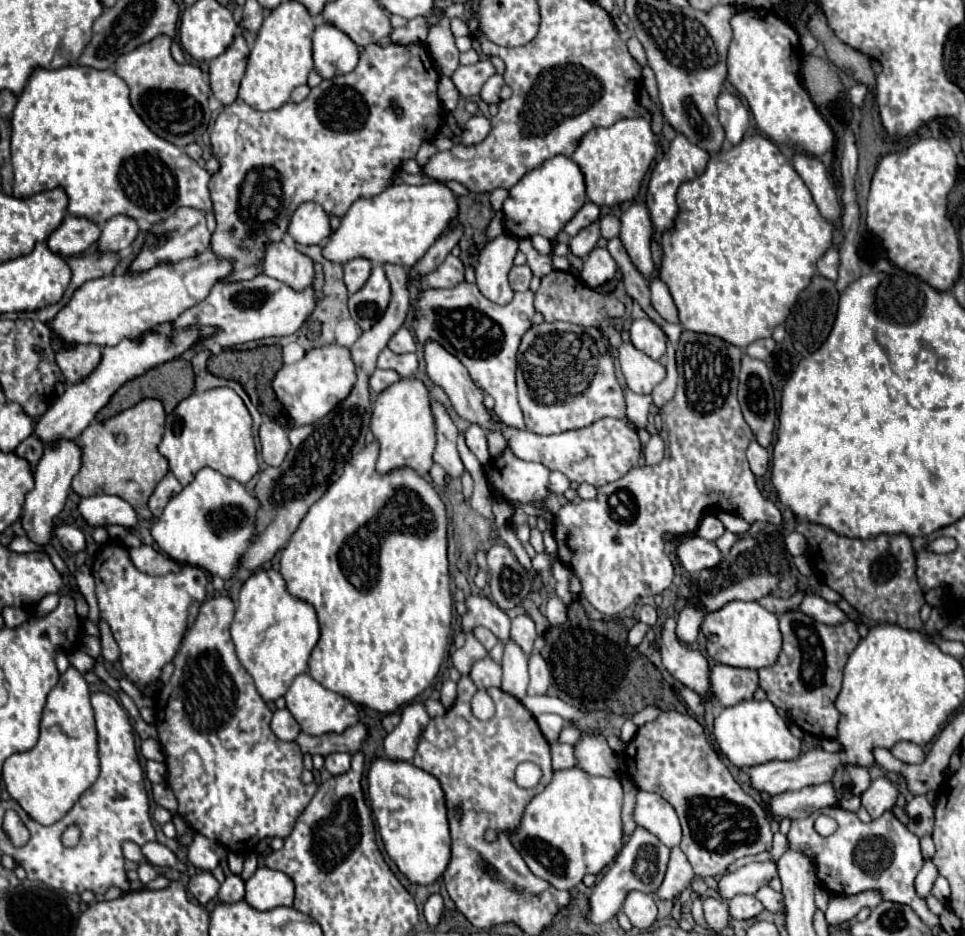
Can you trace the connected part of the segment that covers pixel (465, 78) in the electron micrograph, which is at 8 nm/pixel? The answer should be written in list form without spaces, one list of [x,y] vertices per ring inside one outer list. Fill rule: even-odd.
[[[481,60],[477,64],[473,64],[473,66],[459,66],[455,70],[455,74],[451,76],[451,82],[455,84],[455,88],[465,98],[473,98],[473,96],[477,96],[481,92],[481,86],[493,74],[495,74],[495,66],[491,64],[491,60]]]

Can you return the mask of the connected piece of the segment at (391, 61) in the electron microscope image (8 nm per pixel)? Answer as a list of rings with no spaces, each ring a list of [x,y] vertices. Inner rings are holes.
[[[371,44],[359,56],[359,64],[353,72],[323,80],[319,86],[311,88],[309,96],[299,104],[287,102],[279,110],[259,112],[237,98],[231,106],[225,106],[211,130],[213,156],[217,156],[221,168],[209,182],[213,212],[217,218],[211,250],[217,258],[233,262],[231,274],[221,282],[243,282],[263,274],[261,260],[265,246],[283,240],[291,214],[301,202],[315,200],[327,212],[335,210],[337,216],[343,216],[357,198],[377,196],[391,186],[403,158],[415,158],[419,146],[427,138],[423,132],[425,120],[435,118],[435,126],[441,126],[441,120],[445,118],[445,110],[437,96],[437,82],[439,72],[425,46],[389,44],[381,48]],[[393,100],[403,108],[403,116],[399,118],[391,110]]]

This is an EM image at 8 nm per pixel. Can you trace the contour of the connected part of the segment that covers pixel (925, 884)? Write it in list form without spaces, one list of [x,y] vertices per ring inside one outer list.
[[[925,860],[923,868],[919,870],[919,874],[915,878],[915,892],[921,898],[927,898],[931,894],[931,888],[933,888],[933,882],[937,880],[937,876],[939,876],[939,870],[933,864],[933,860]]]

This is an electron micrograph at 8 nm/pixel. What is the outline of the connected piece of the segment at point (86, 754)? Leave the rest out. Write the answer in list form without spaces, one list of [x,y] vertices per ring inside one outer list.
[[[69,666],[47,696],[37,746],[9,756],[3,764],[3,780],[11,798],[15,798],[33,820],[47,826],[67,814],[97,776],[97,728],[89,702],[89,684],[83,674]]]

